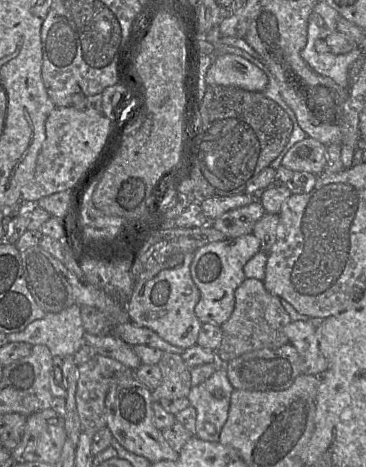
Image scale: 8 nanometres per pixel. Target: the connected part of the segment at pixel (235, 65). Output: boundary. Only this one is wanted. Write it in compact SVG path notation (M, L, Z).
M229 53L214 59L205 81L208 86L233 86L262 93L268 85L268 77L261 69L245 58Z

